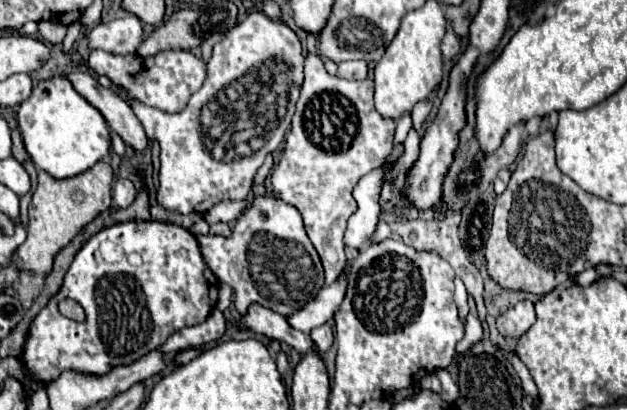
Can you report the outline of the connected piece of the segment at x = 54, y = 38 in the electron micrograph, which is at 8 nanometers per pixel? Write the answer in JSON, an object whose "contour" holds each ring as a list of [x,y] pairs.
{"contour":[[[48,20],[38,23],[38,31],[46,44],[61,44],[63,38],[65,38],[65,30],[67,30],[67,28],[61,26],[59,22],[49,22]]]}

